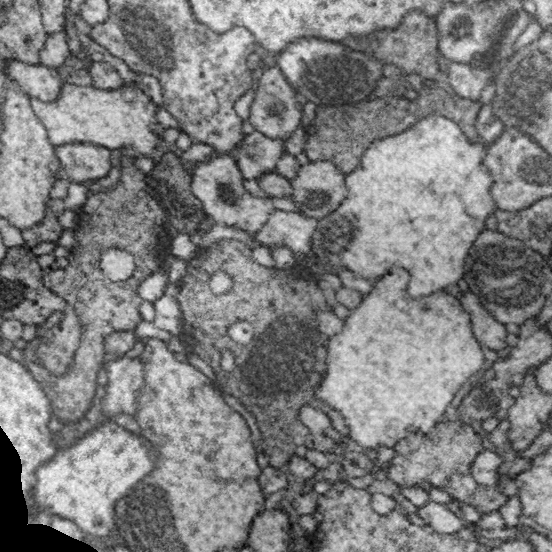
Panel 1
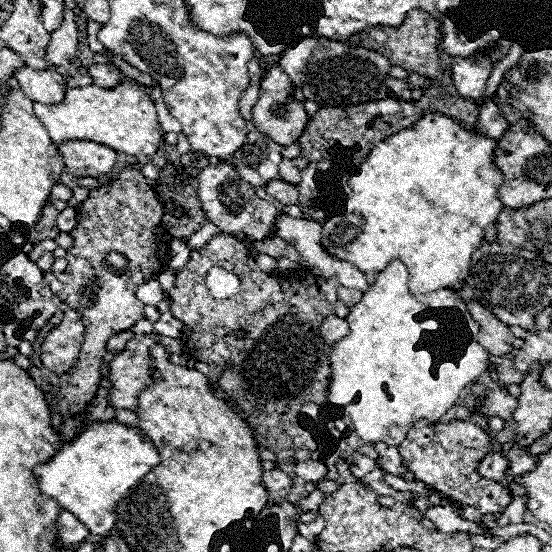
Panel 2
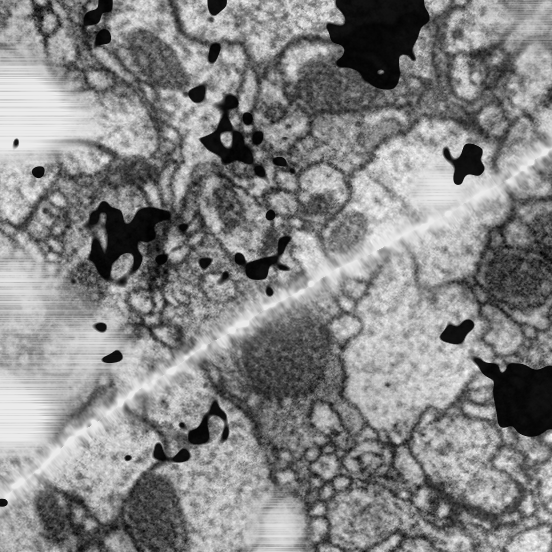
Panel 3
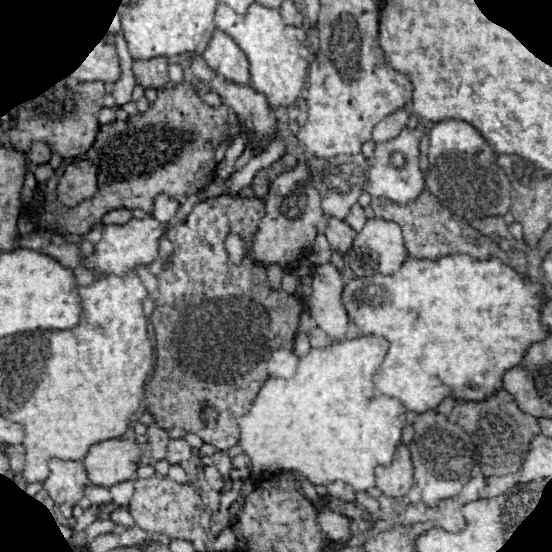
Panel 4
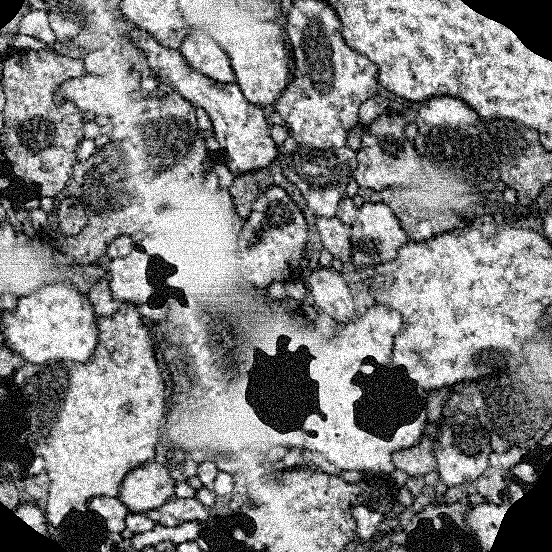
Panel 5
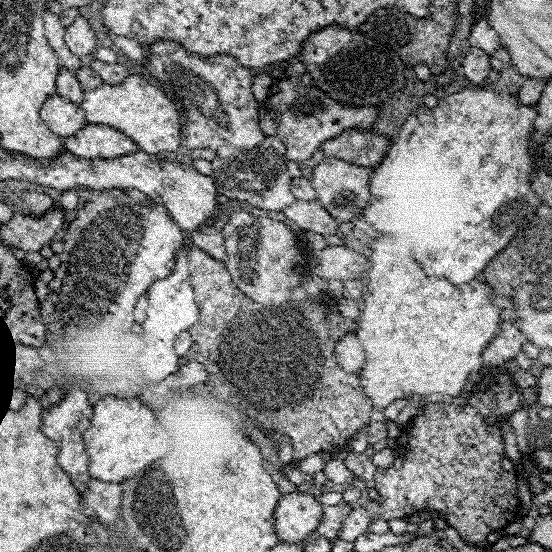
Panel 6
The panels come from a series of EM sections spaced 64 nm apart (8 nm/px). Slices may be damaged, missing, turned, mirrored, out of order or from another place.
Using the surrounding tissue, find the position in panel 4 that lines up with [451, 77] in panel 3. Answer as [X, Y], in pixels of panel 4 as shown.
[547, 252]

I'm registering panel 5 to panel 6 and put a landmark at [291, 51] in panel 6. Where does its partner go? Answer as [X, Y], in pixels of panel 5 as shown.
[420, 98]

